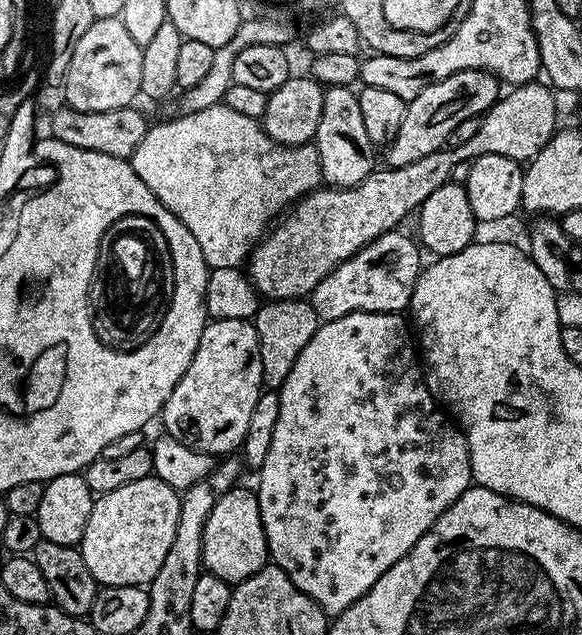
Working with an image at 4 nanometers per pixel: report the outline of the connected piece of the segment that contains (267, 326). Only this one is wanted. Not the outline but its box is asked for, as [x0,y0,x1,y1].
[254,299,320,390]

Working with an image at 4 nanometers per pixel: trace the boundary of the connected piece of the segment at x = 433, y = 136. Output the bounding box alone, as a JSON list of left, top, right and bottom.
[386,68,501,167]

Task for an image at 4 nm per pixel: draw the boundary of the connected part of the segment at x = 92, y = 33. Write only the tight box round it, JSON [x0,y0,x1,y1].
[62,18,142,112]

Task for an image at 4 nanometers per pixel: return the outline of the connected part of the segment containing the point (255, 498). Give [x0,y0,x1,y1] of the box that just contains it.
[202,486,269,585]

